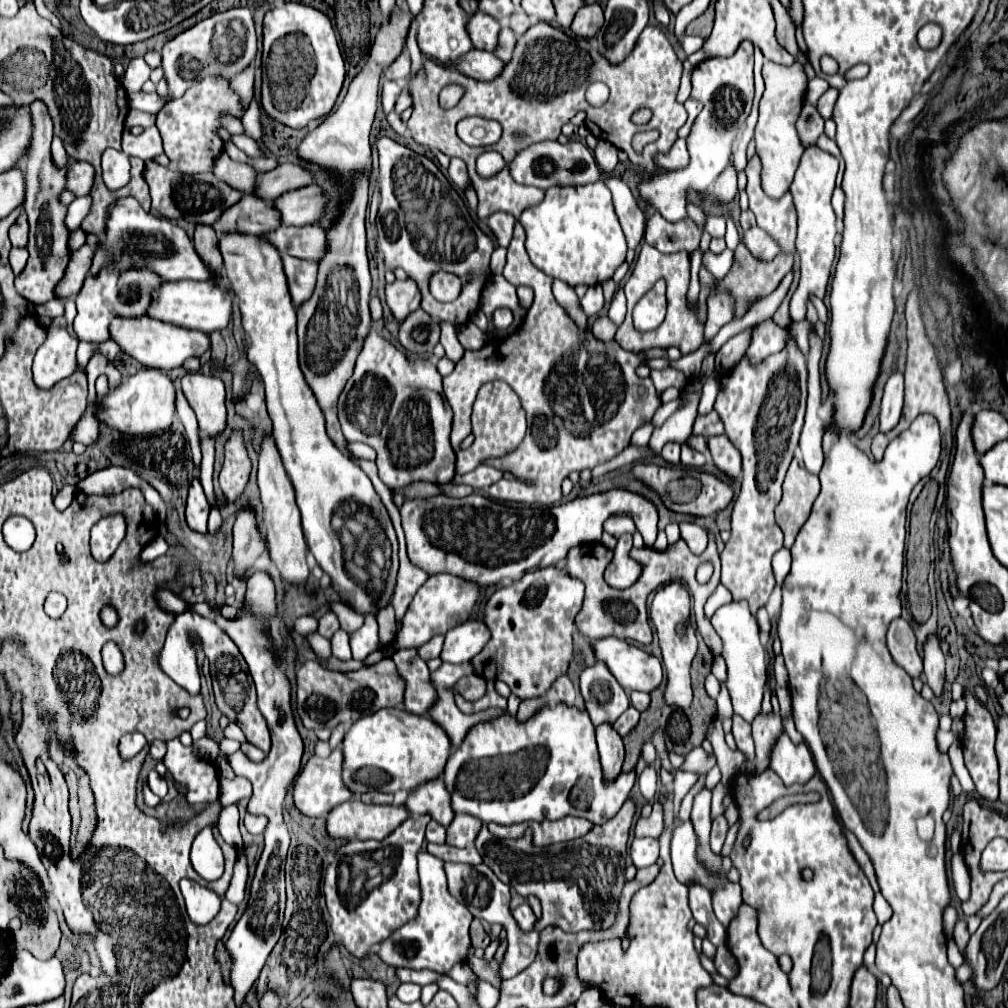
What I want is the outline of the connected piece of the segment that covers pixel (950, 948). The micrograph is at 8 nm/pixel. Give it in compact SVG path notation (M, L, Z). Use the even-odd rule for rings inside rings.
M953 938L947 940L947 956L950 964L957 969L964 963L964 958Z

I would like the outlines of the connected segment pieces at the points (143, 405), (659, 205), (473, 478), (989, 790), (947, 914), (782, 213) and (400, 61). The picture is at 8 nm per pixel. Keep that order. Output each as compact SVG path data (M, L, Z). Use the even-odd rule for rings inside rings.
M142 368L136 374L122 380L120 386L108 388L102 400L102 408L98 406L96 410L96 418L102 424L126 434L152 434L168 430L174 416L174 398L174 384L168 378L168 374L156 368Z
M742 42L734 56L728 58L710 58L700 62L692 72L692 94L690 98L702 102L702 112L692 124L692 132L686 138L690 162L680 170L650 174L638 184L640 200L650 204L660 212L668 222L678 222L686 218L686 198L690 192L704 192L710 184L724 172L730 164L732 148L742 132L742 126L750 114L754 100L754 46L752 42Z
M482 464L482 466L478 466L476 470L472 470L470 474L464 474L464 476L454 476L454 484L468 484L468 486L472 486L474 490L486 490L486 488L490 488L494 482L498 482L502 478L502 472L500 470L496 470L496 468L492 468L492 466L486 466L486 464Z
M966 692L966 698L968 698L968 708L964 714L966 738L962 740L964 762L966 762L966 768L972 776L972 780L974 780L976 792L986 800L998 800L998 758L996 758L996 750L994 750L996 726L994 726L990 712L974 698L972 692Z
M946 908L944 910L944 914L942 914L942 926L944 926L944 934L946 936L952 936L952 928L954 928L954 924L956 924L956 918L958 918L958 914L956 914L956 910L954 908Z
M754 156L748 160L746 166L748 186L746 194L750 200L750 210L756 216L756 224L770 234L770 238L780 246L782 254L794 254L794 240L796 240L796 210L792 206L790 192L772 202L762 190L760 190L760 160Z
M402 54L388 66L388 70L384 72L384 78L402 84L408 78L408 74L410 74L410 58Z

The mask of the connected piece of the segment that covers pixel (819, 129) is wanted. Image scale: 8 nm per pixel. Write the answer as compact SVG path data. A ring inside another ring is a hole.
M802 100L802 108L796 120L796 130L804 148L816 144L818 136L824 132L824 118L818 114L816 106L812 106L808 100Z

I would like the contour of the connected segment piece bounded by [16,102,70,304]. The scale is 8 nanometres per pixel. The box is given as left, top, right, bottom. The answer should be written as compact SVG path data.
M32 102L30 104L30 118L32 118L32 142L26 148L26 194L24 194L24 210L28 214L28 224L30 224L30 240L26 250L30 252L28 264L24 272L16 278L16 290L28 298L34 304L42 304L52 300L52 290L56 282L62 278L70 250L68 250L68 228L64 226L64 216L66 216L66 206L58 202L58 194L64 190L66 182L66 170L58 170L52 164L50 156L50 142L52 142L52 120L48 118L44 110L44 102Z

